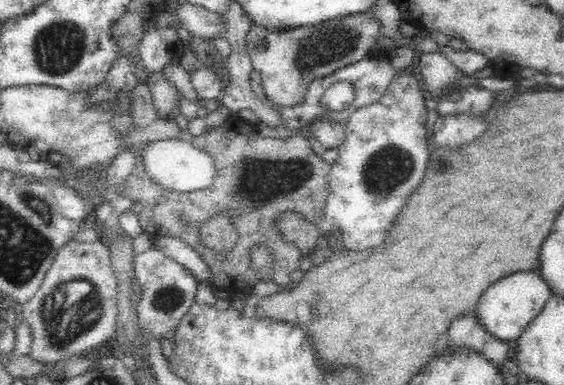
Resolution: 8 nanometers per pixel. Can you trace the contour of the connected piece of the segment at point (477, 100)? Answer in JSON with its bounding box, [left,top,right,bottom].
[436,85,495,116]

